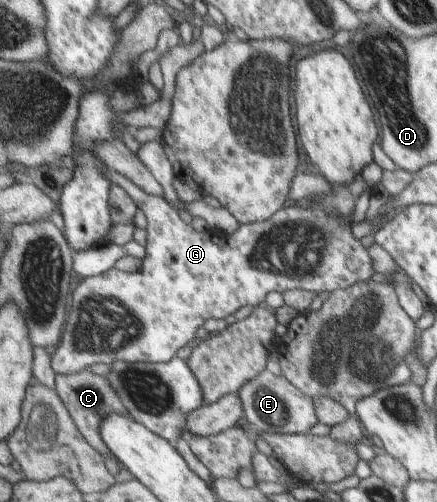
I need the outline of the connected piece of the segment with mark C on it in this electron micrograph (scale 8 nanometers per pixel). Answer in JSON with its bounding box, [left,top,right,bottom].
[55,369,128,454]

